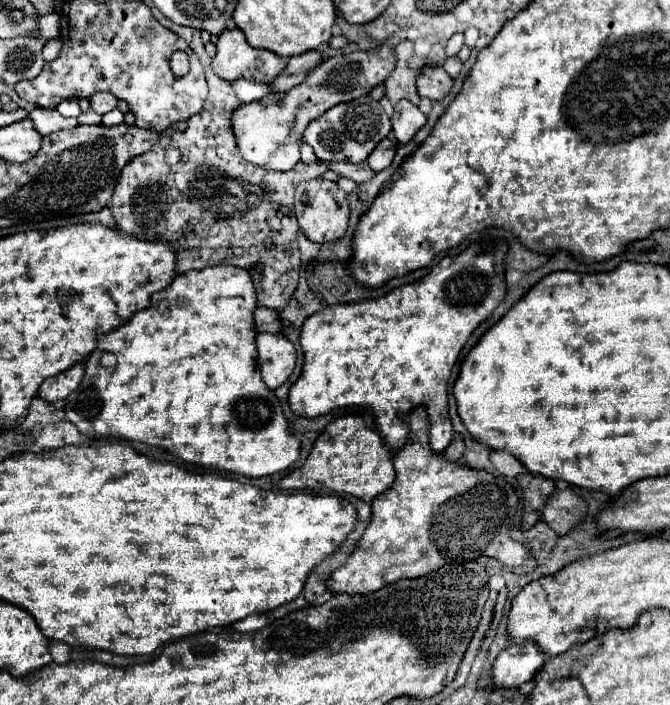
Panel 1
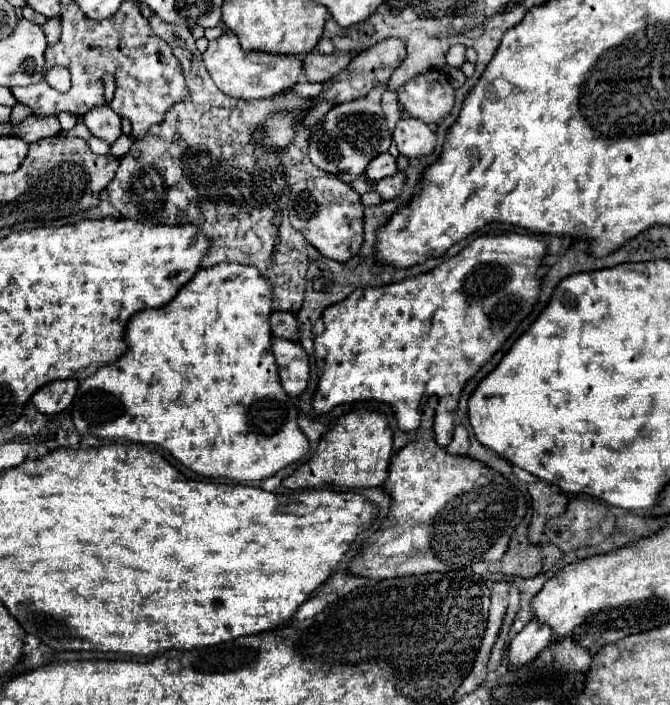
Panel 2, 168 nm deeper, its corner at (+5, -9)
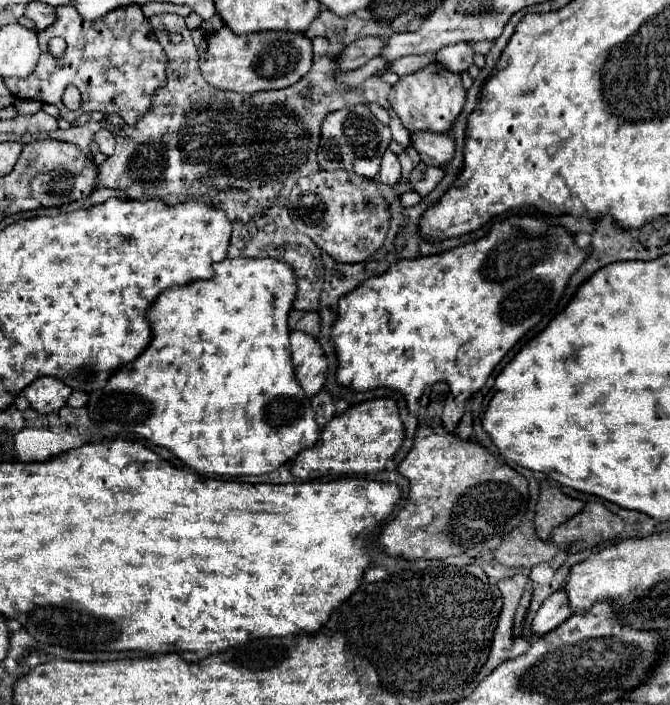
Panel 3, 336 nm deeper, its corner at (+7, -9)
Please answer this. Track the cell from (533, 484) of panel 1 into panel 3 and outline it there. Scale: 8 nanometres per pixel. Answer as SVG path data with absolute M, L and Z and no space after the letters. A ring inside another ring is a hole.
M554 481L540 483L540 497L536 503L534 529L540 539L550 539L550 531L556 525L562 525L570 517L574 517L584 507L582 501L572 499L562 493L560 485Z

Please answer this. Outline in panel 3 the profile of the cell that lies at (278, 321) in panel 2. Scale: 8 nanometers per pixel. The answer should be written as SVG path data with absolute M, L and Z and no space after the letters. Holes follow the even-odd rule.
M290 311L288 313L288 329L290 331L304 331L312 337L320 331L320 319L316 311Z

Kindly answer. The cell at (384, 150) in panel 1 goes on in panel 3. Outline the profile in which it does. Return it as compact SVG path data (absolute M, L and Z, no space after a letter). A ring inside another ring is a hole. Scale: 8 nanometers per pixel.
M390 149L382 157L378 181L386 183L386 185L394 185L394 183L400 181L400 163L398 163L398 157Z

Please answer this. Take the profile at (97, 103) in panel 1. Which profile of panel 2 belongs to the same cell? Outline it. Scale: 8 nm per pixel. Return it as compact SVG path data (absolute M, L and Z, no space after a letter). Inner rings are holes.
M102 105L98 109L92 109L90 113L84 115L84 123L90 129L90 133L108 145L114 145L114 141L122 135L120 129L120 117L114 113L110 107Z

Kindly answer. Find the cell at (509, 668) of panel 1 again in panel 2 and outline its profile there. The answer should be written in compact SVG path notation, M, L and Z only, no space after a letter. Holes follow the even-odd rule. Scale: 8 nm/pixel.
M532 619L512 641L508 647L510 669L518 669L520 665L532 661L546 645L552 641L552 631L548 625L542 625L538 619Z

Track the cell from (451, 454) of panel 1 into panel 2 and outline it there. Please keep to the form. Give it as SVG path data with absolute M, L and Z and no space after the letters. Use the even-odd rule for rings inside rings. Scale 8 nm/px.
M458 425L458 427L454 429L454 437L452 437L450 445L446 447L446 451L448 451L448 453L454 453L454 455L466 455L466 453L468 453L468 447L470 447L468 431L466 431L462 425Z

